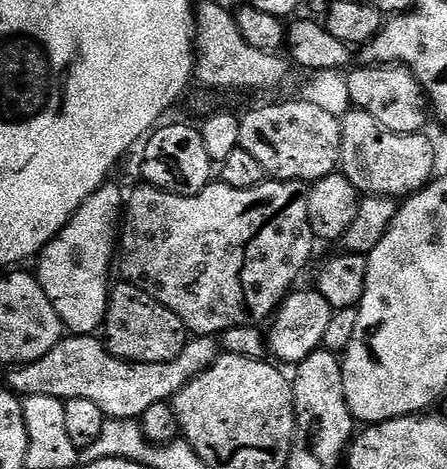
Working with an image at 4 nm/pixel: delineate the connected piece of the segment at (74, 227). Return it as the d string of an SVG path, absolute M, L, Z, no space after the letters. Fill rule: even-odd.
M107 180L105 184L64 224L64 228L37 255L38 283L44 288L56 316L70 334L97 335L103 329L106 309L110 303L110 265L116 262L116 247L120 242L120 227L124 221L124 190Z

